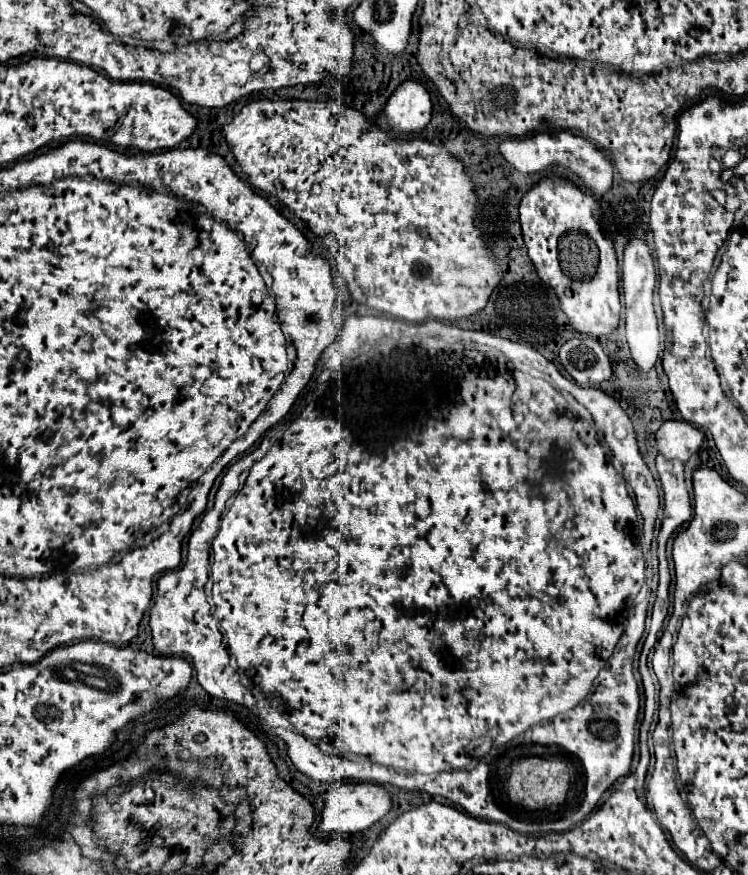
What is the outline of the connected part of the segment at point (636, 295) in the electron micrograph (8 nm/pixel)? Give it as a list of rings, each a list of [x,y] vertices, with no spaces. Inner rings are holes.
[[[634,237],[626,245],[624,257],[622,257],[622,287],[624,287],[624,303],[626,303],[626,339],[628,339],[632,357],[642,371],[652,369],[660,353],[660,333],[658,333],[656,315],[652,309],[654,283],[656,283],[656,273],[654,273],[652,251],[644,239]]]

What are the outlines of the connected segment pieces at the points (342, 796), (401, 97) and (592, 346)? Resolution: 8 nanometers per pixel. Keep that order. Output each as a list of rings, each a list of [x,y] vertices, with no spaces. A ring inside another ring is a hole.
[[[340,783],[336,789],[326,793],[324,800],[322,823],[320,823],[322,833],[364,831],[364,829],[372,827],[378,819],[382,819],[392,807],[392,799],[390,799],[388,791],[376,783]]]
[[[410,79],[394,91],[384,111],[394,133],[414,133],[428,125],[432,101],[426,87]]]
[[[576,337],[562,345],[560,363],[582,387],[596,387],[612,377],[612,365],[594,337]]]

